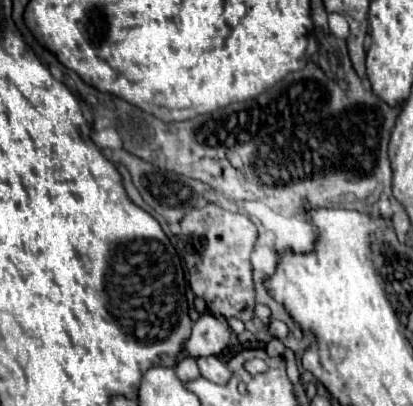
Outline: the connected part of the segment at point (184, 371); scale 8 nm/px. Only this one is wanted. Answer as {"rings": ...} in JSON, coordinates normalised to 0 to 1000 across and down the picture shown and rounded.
{"rings":[[[443,882],[429,892],[424,901],[424,921],[438,941],[462,941],[462,936],[477,936],[487,926],[482,916],[482,901],[477,901],[477,887],[472,882]]]}

